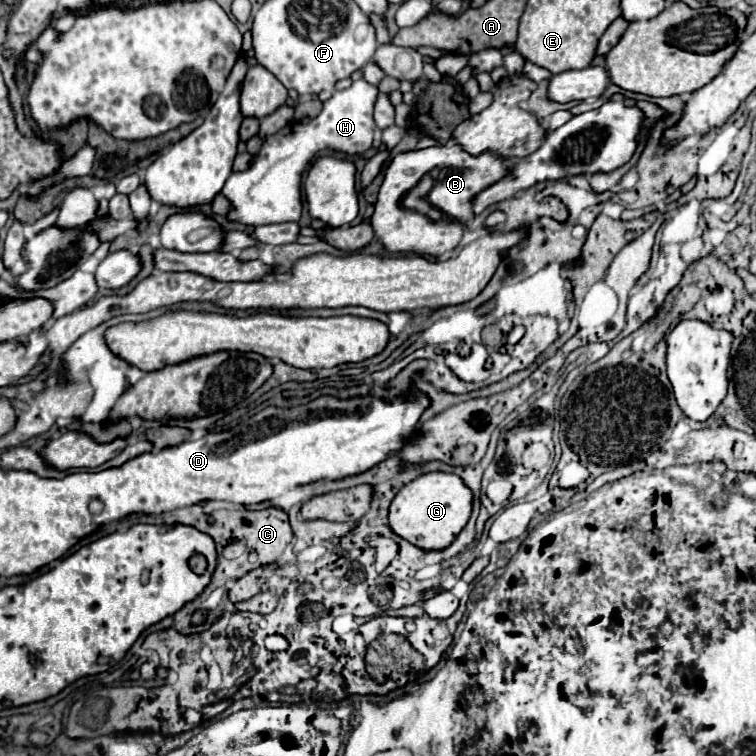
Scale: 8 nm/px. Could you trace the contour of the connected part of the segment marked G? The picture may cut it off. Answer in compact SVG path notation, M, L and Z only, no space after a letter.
M427 473L407 483L389 507L389 527L395 535L423 551L439 551L449 547L471 515L471 491L461 477L453 473Z

